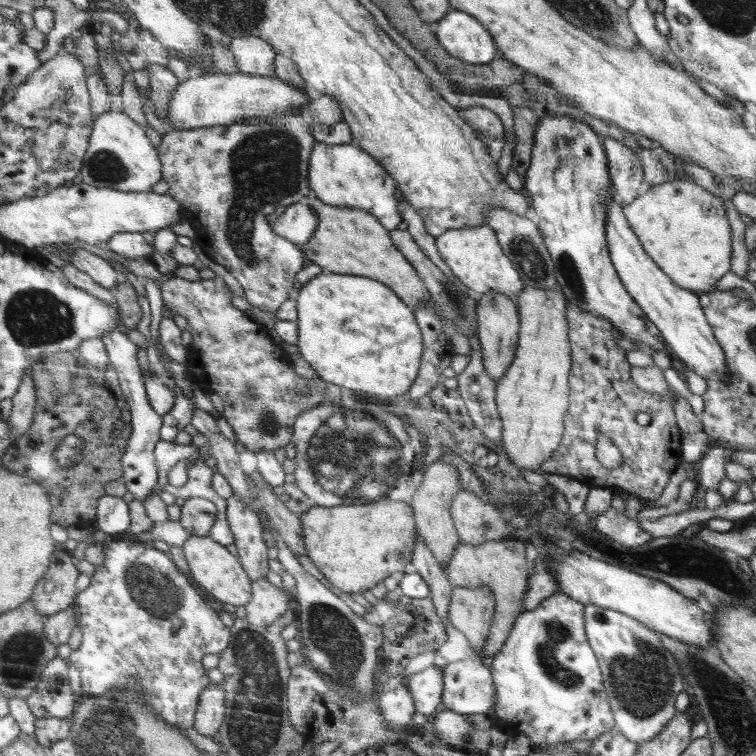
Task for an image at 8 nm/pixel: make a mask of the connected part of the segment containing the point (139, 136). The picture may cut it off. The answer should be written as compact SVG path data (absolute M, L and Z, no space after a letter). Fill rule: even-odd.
M115 108L97 117L89 152L81 174L83 180L98 188L124 192L146 192L164 179L161 151L152 144L146 128L129 114Z

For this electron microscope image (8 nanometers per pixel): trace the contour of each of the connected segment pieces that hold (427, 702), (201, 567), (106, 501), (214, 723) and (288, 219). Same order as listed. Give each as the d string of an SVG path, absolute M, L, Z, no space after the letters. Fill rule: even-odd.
M432 665L404 678L412 695L415 709L427 718L435 716L442 708L444 668Z
M190 535L183 546L186 560L189 566L191 578L204 591L209 592L217 600L217 603L226 603L236 606L248 605L250 598L250 580L239 558L232 556L225 546L214 542L210 537L197 537Z
M106 494L99 504L99 529L111 535L130 530L130 506L121 497Z
M210 682L202 692L196 710L196 722L193 726L200 734L213 738L224 722L225 692L220 684Z
M300 202L290 206L274 218L273 230L292 243L305 245L320 226L320 217L309 206L308 202Z

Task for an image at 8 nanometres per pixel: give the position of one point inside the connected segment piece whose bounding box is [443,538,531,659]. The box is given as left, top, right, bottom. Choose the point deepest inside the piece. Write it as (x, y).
(501, 566)

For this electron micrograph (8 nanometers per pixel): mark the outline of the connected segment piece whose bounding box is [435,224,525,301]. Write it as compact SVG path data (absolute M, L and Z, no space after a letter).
M486 225L452 229L436 238L436 248L457 278L476 295L493 293L506 294L516 301L524 291L525 284L513 261L501 249L495 230Z

